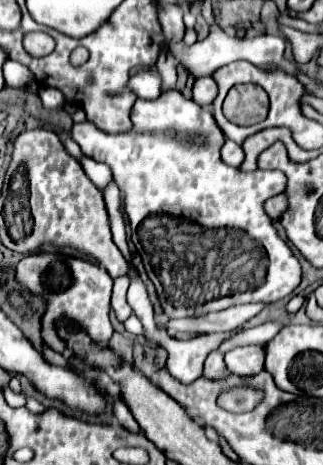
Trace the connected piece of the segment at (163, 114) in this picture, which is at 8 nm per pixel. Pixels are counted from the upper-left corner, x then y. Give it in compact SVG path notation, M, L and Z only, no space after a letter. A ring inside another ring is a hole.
M169 89L155 101L137 99L131 109L133 129L127 133L105 133L93 123L83 121L71 127L71 139L81 147L81 151L105 165L109 165L117 187L123 191L123 211L129 219L131 231L143 223L147 215L181 215L201 223L201 227L237 227L245 235L253 235L265 251L269 251L269 279L257 295L225 295L225 299L209 299L209 303L193 303L193 307L165 307L167 319L179 317L199 317L211 311L221 311L243 303L275 303L291 295L301 283L301 265L293 255L291 247L277 235L263 203L283 193L287 187L287 177L283 171L251 171L243 173L221 161L219 149L225 143L225 135L219 131L213 115L203 111L193 99L183 97L179 91ZM169 131L181 135L201 137L203 145L195 139L177 139Z

